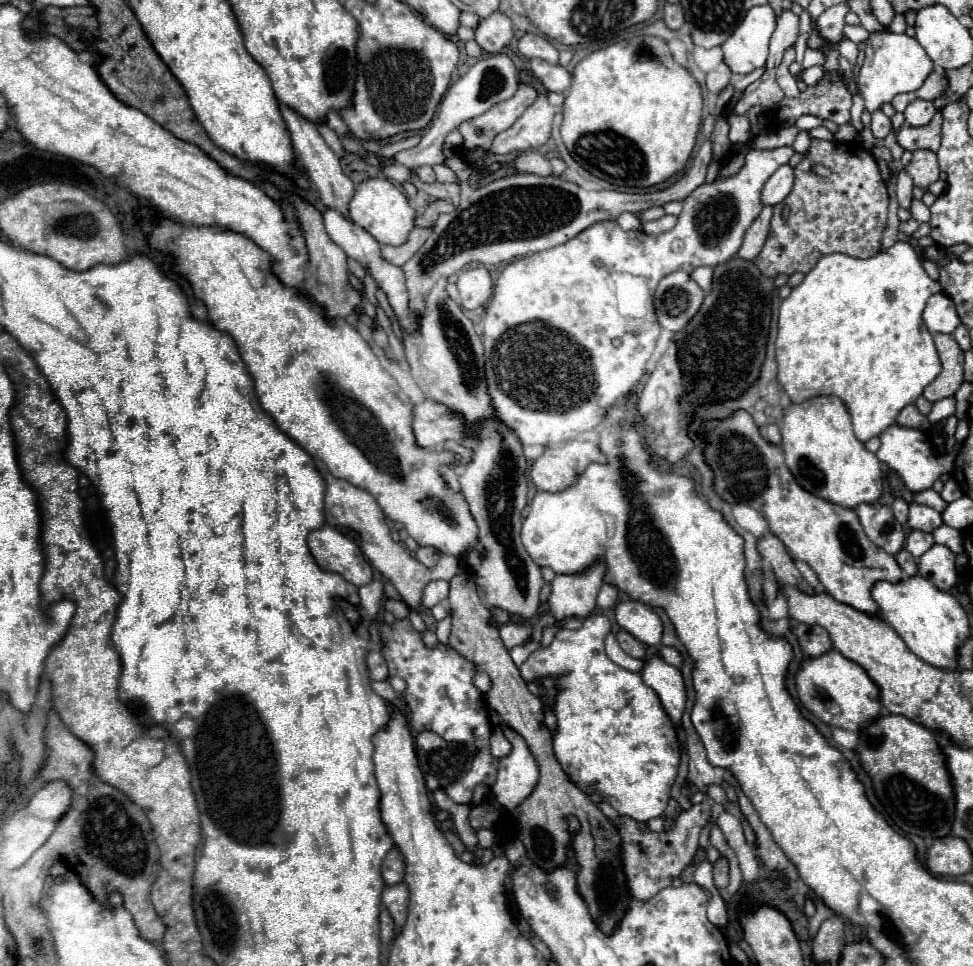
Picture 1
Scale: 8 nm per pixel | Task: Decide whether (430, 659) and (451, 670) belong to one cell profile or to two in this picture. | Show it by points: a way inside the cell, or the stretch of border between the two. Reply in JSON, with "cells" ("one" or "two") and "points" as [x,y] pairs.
{"cells":"one","points":[[441,664]]}

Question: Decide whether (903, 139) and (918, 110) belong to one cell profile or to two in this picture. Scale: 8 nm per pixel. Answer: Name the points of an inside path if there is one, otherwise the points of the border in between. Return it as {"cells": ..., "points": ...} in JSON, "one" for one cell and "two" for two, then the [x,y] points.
{"cells":"two","points":[[905,124],[912,127],[921,127],[930,123],[934,115]]}

